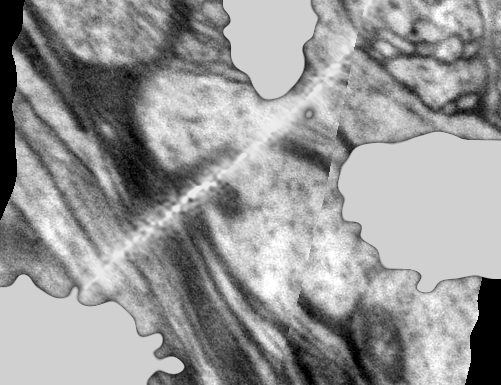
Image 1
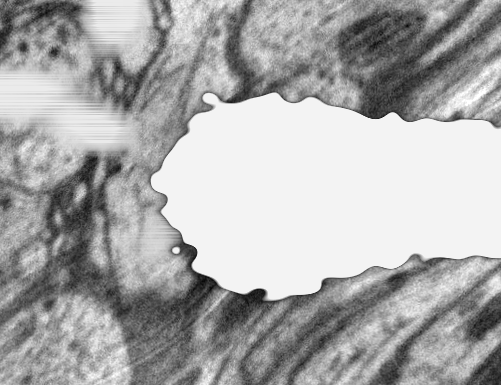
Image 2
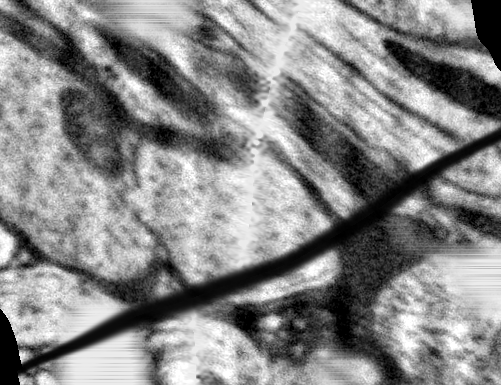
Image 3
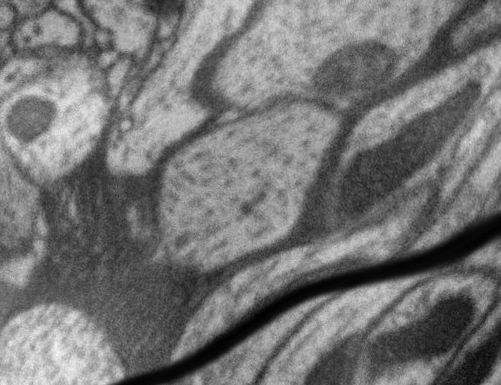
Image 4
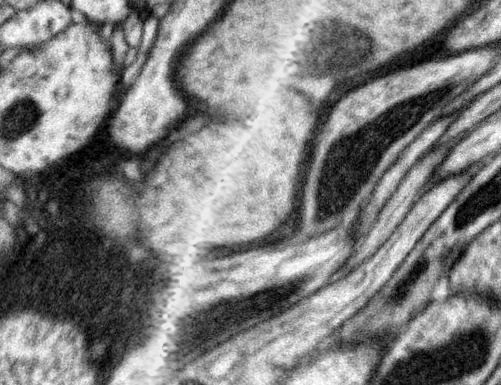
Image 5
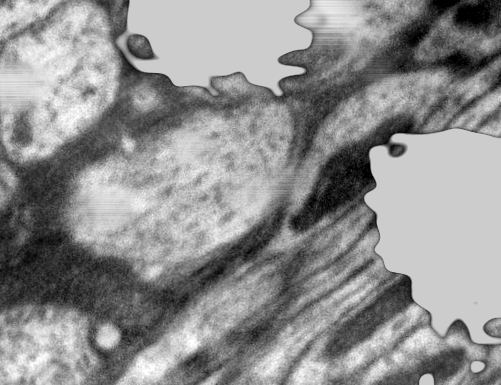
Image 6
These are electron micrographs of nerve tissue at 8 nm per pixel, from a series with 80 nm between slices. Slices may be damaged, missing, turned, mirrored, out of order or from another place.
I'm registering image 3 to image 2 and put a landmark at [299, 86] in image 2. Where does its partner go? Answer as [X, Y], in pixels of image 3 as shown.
[143, 195]

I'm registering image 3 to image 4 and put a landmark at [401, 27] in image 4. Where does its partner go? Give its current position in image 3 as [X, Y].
[47, 104]

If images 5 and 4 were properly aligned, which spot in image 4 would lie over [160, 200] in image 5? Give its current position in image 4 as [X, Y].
[159, 208]

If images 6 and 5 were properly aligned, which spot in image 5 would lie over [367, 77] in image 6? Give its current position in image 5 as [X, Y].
[373, 74]

